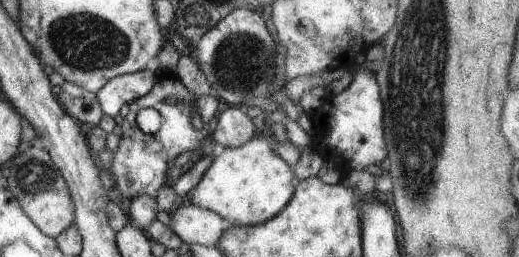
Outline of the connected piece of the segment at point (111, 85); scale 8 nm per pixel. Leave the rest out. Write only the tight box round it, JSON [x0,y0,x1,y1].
[95,68,173,117]

